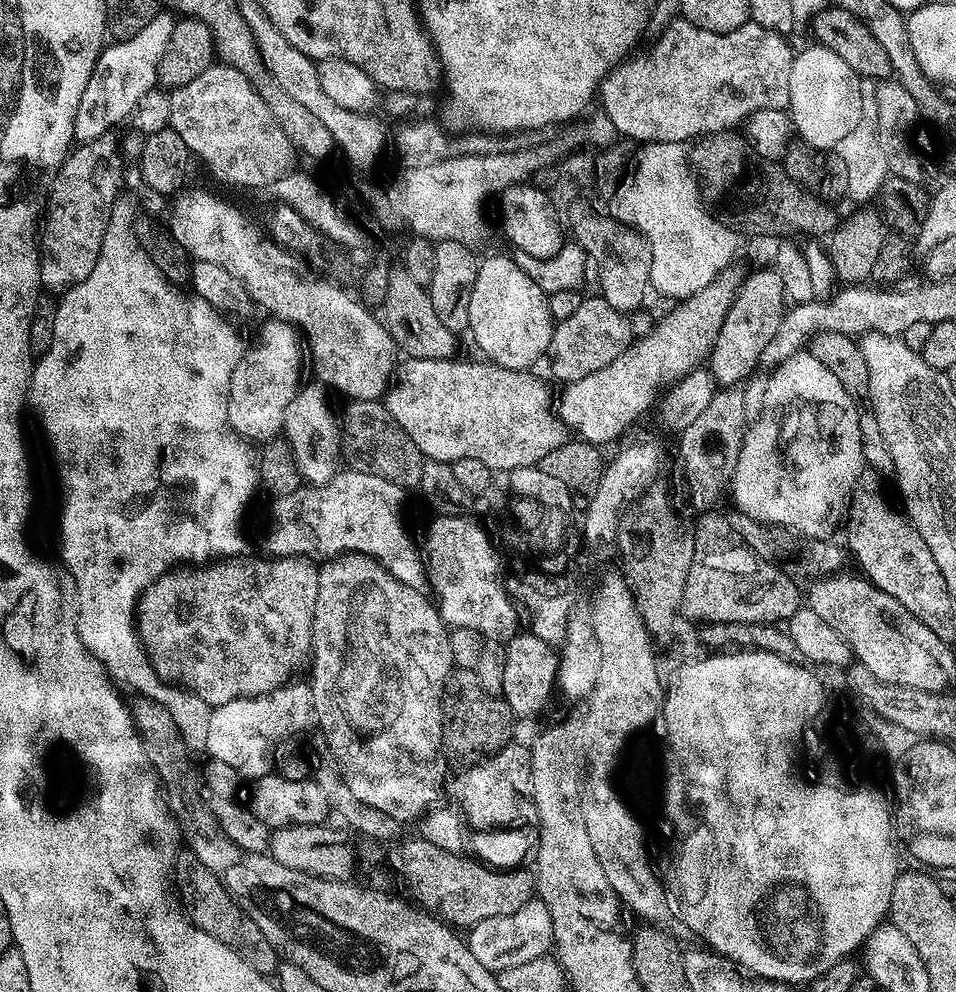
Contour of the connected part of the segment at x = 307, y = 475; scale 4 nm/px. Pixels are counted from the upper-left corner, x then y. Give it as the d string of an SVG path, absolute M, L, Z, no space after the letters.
M310 380L301 385L286 406L283 416L282 434L292 451L292 459L301 479L311 487L329 484L339 469L342 456L342 442L339 419L332 412L326 394L327 385Z

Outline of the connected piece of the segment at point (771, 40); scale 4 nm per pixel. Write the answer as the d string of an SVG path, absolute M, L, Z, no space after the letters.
M679 16L659 36L652 54L638 59L635 56L629 57L616 66L620 72L640 72L640 100L648 100L648 104L640 104L640 108L648 112L652 104L660 104L660 136L664 136L664 132L672 132L678 141L691 141L705 130L725 133L758 110L785 111L789 107L790 72L794 54L781 35L766 31L751 20L734 31L702 30Z

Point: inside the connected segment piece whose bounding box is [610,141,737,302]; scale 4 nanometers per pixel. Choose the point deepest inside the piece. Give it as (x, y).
(655, 196)

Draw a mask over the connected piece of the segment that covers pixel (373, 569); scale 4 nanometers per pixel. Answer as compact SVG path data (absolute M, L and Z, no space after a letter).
M348 554L319 565L318 574L318 602L314 602L314 622L312 623L312 646L310 661L312 660L312 714L319 731L324 732L326 742L333 752L337 765L343 771L343 780L351 793L376 810L389 815L390 818L405 822L427 817L441 803L440 795L444 792L444 775L450 771L450 765L442 754L444 747L444 715L440 703L444 697L446 678L454 670L452 651L450 650L450 628L445 624L435 603L427 595L423 596L419 587L404 584L398 578L381 568L377 561L365 558L359 554Z

